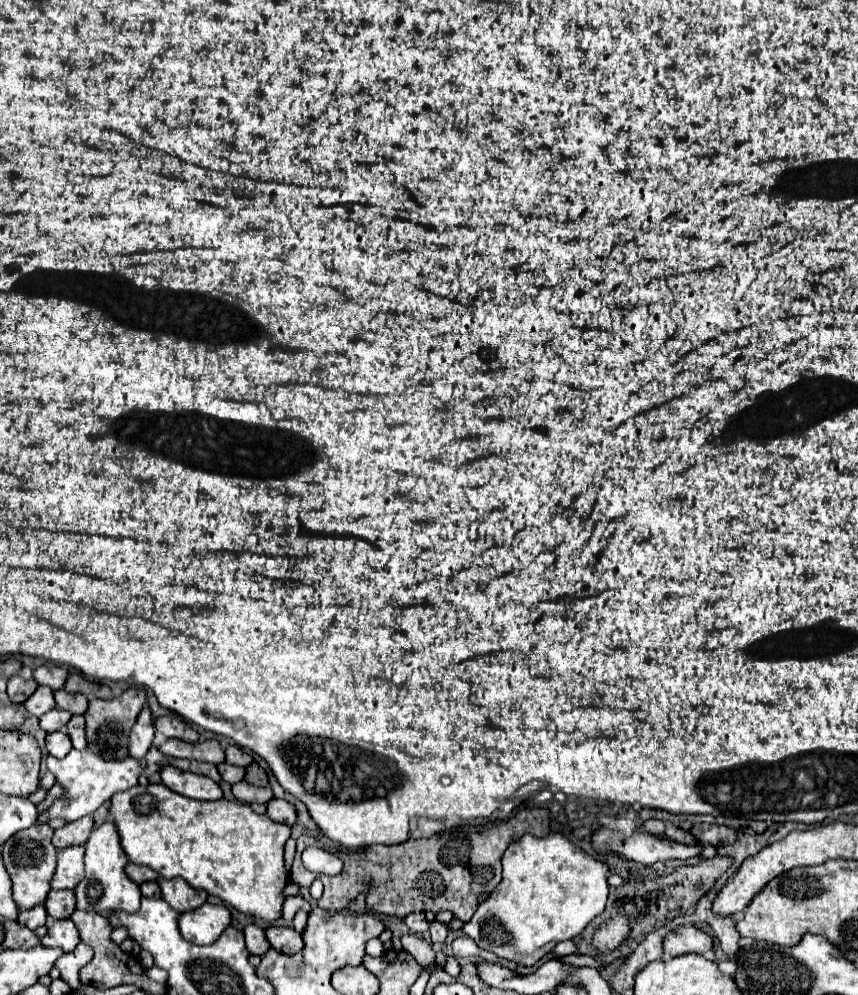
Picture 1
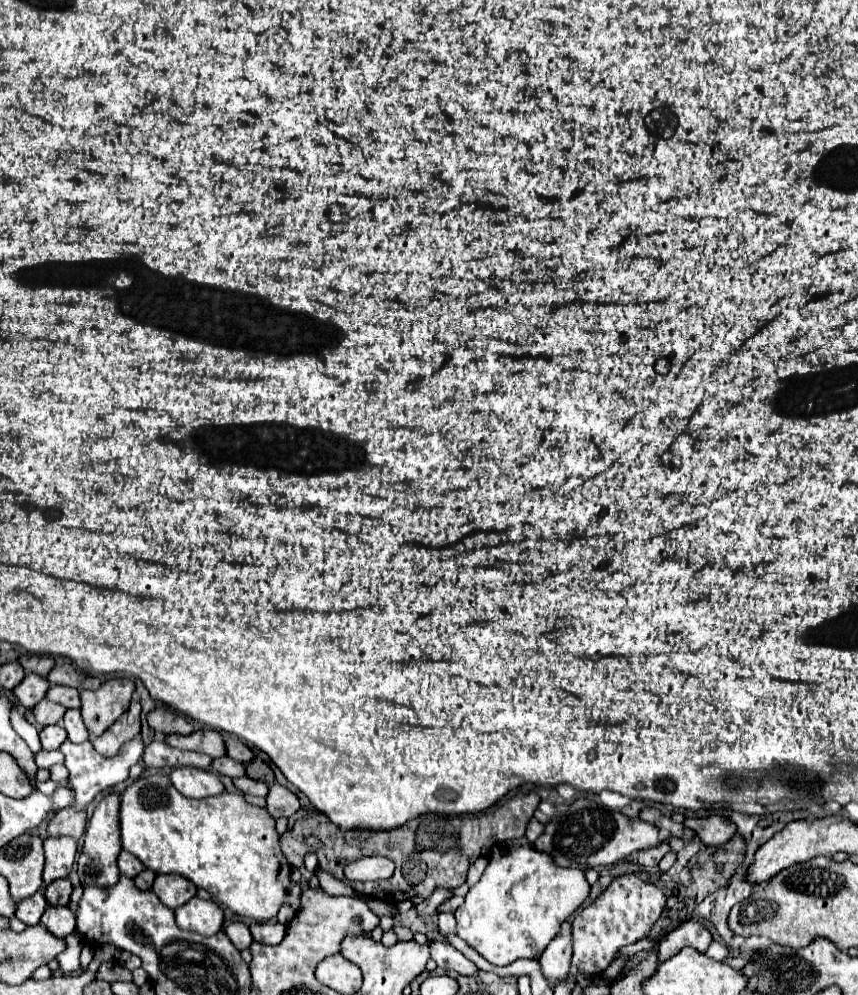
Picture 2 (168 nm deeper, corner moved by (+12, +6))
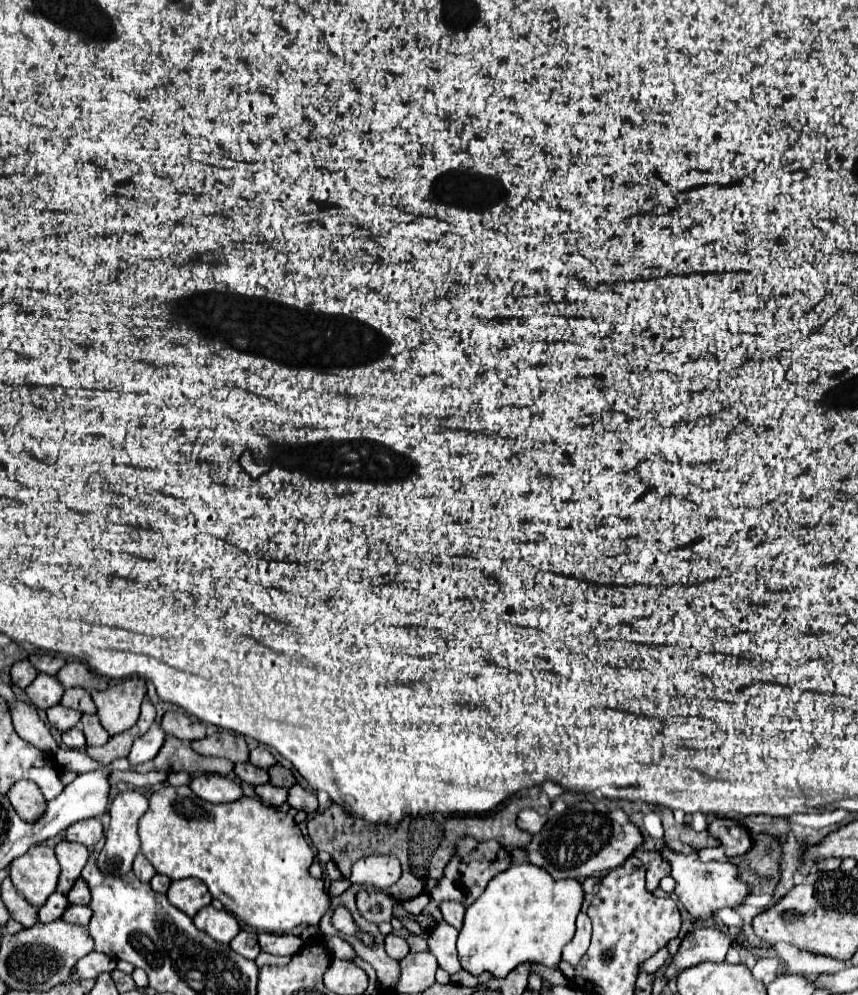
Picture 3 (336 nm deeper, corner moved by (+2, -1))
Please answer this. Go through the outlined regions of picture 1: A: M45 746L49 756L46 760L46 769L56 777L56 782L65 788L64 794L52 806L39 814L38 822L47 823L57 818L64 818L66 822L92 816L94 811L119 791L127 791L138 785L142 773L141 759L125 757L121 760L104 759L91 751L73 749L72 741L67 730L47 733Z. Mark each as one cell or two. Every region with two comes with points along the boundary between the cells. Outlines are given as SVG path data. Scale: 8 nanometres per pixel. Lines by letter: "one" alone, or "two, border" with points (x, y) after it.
A: two, border (72, 748), (63, 758), (49, 755)

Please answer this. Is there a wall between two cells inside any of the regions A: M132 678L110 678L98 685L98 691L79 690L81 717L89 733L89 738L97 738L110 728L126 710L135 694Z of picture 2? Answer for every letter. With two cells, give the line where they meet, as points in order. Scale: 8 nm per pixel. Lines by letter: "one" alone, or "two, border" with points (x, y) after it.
A: one

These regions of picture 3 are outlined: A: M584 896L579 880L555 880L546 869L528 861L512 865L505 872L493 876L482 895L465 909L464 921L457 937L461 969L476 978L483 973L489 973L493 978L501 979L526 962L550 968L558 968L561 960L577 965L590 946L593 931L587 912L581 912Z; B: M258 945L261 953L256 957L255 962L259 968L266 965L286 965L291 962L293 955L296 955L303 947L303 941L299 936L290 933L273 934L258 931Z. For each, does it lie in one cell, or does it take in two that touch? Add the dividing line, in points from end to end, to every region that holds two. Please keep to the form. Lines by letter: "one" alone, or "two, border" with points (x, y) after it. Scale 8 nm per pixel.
A: two, border (580, 910), (577, 913), (573, 936), (561, 950), (561, 959)
B: two, border (261, 952), (277, 954), (292, 956)

